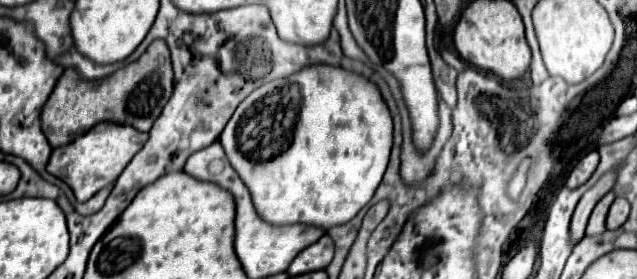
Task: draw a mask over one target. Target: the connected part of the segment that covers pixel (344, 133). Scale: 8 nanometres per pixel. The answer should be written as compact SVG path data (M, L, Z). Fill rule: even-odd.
M311 64L287 78L253 90L219 136L221 146L253 196L255 210L269 224L311 224L323 230L349 222L375 194L393 146L393 118L379 88L341 66Z

